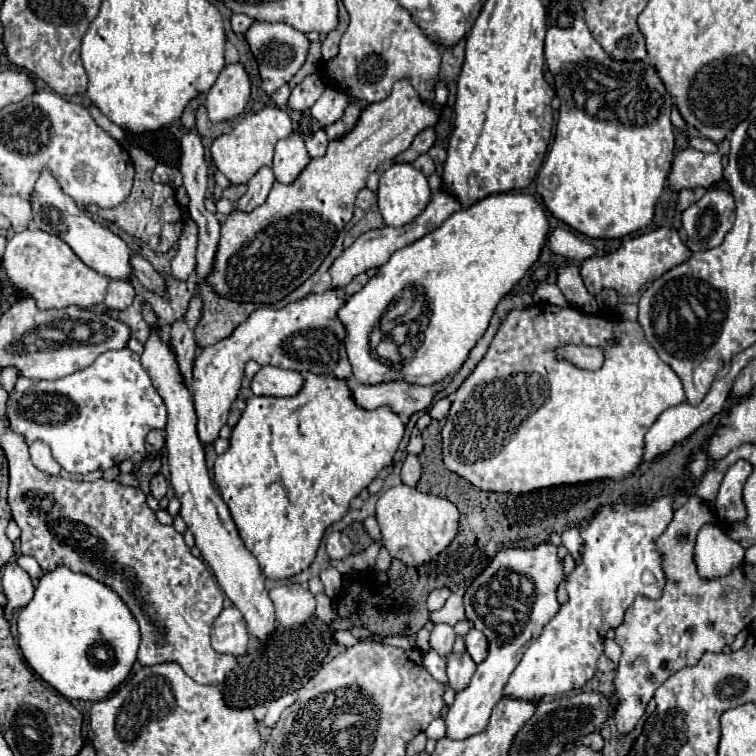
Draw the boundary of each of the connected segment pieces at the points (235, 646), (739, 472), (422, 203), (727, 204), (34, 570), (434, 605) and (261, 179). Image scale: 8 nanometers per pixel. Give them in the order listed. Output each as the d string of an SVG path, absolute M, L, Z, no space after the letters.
M232 605L226 607L212 625L212 647L218 653L230 653L234 657L244 655L248 645L248 629L242 613Z
M736 461L724 475L720 483L720 491L716 495L716 513L720 521L734 523L746 517L744 501L742 501L742 487L752 473L752 465L748 461Z
M410 163L390 165L378 187L378 207L382 219L390 227L402 227L414 221L430 201L430 187L422 171Z
M708 189L700 201L682 213L686 243L692 251L718 247L734 225L734 197L724 189Z
M20 555L20 557L16 559L16 563L18 563L18 565L20 565L32 579L40 577L40 573L42 573L42 569L40 569L38 563L36 563L36 559L30 557L30 555Z
M440 587L440 589L434 589L430 595L428 595L428 609L430 611L436 611L436 609L440 609L440 607L444 607L444 603L446 603L446 599L450 597L450 589L448 587Z
M262 167L248 183L248 191L242 195L242 199L236 203L236 211L250 213L258 205L262 205L274 185L274 173L270 167Z

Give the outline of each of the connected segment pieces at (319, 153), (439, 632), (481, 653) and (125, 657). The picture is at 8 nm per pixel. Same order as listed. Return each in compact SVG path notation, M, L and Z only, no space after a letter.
M316 131L308 141L306 141L306 149L310 153L312 159L316 157L324 157L326 155L326 147L328 147L328 139L324 131Z
M440 623L440 625L434 625L434 629L432 629L430 645L432 645L432 649L434 649L438 655L446 657L446 655L452 651L454 639L456 639L456 633L454 633L452 625Z
M470 629L470 633L466 635L466 649L476 663L482 663L488 655L488 641L484 633L478 629Z
M58 567L40 577L34 599L20 611L18 643L28 665L66 699L100 701L128 677L136 661L140 631L110 587Z

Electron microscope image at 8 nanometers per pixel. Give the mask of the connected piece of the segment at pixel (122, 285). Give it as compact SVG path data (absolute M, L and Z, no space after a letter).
M112 279L110 287L108 287L108 295L106 295L106 307L114 309L114 311L124 311L126 307L132 305L136 297L136 289L130 281L118 281Z

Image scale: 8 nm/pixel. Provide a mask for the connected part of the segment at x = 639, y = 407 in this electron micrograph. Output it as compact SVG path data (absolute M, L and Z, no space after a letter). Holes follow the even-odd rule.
M542 303L542 305L534 305L528 309L520 309L520 311L514 309L502 321L502 325L500 325L496 337L492 339L482 361L476 365L476 369L466 377L466 381L458 387L458 391L452 397L452 409L448 413L446 425L442 427L444 465L482 491L506 491L506 493L528 493L534 489L544 489L544 487L554 487L554 485L570 485L570 483L586 483L586 481L596 481L596 479L626 479L642 463L646 431L654 425L654 421L660 417L662 411L666 411L674 405L680 405L684 401L686 401L686 395L684 395L680 377L648 345L648 341L642 335L642 329L636 321L616 319L608 311L588 315L572 305L558 307L558 305ZM566 343L604 343L604 367L600 371L586 371L566 359L560 359L556 355L556 349Z

